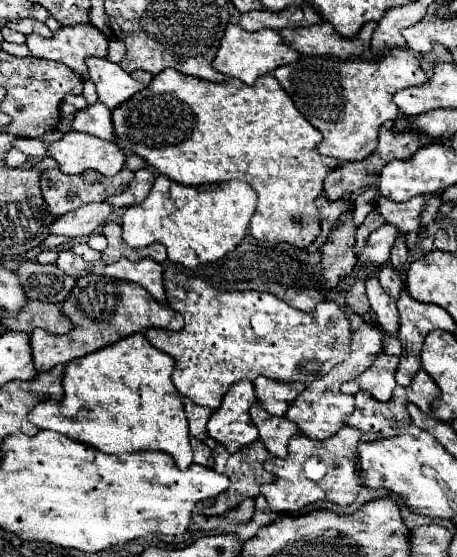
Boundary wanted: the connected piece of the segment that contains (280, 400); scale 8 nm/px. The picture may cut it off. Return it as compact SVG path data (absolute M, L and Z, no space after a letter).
M256 378L256 398L274 416L284 416L292 400L306 388L302 382L274 382L272 378Z

